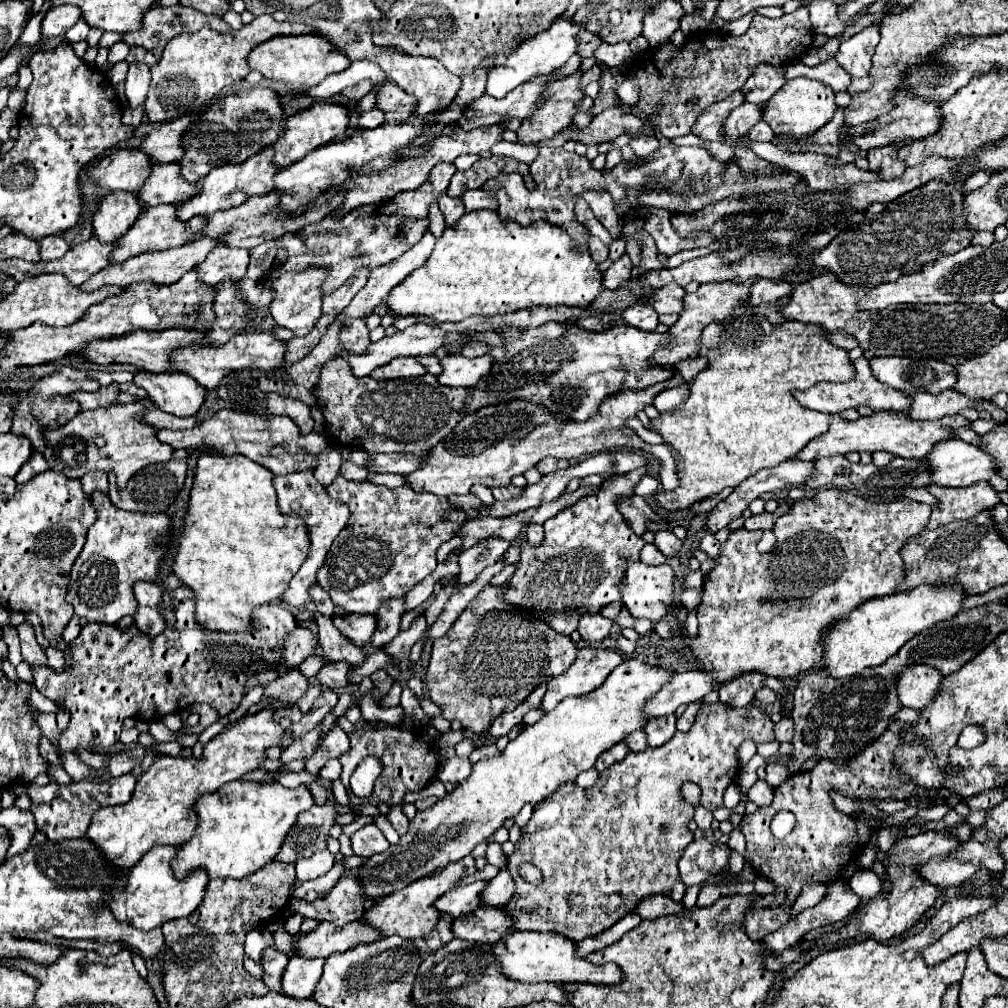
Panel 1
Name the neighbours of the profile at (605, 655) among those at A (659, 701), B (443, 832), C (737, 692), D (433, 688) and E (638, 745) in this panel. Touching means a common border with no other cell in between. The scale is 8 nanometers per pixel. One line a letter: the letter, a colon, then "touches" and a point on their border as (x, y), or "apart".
A: apart
B: touches (588, 692)
C: apart
D: touches (564, 671)
E: apart

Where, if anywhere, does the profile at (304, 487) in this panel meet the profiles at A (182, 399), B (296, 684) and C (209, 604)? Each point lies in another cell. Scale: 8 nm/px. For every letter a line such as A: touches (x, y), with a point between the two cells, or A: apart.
A: apart
B: apart
C: touches (305, 526)

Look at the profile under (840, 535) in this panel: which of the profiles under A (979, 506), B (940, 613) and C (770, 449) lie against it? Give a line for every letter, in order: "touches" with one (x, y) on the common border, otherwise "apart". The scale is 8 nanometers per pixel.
A: touches (929, 517)
B: touches (845, 617)
C: apart

